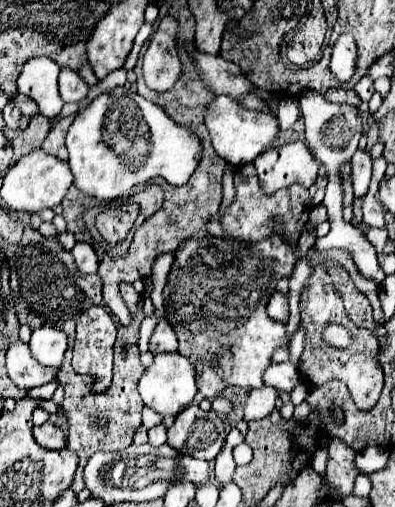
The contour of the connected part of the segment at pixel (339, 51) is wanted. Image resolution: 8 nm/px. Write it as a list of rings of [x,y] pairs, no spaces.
[[[342,34],[334,48],[332,48],[332,56],[330,56],[330,72],[336,80],[340,82],[348,82],[356,70],[356,60],[358,60],[358,48],[356,48],[356,40],[352,34]]]

